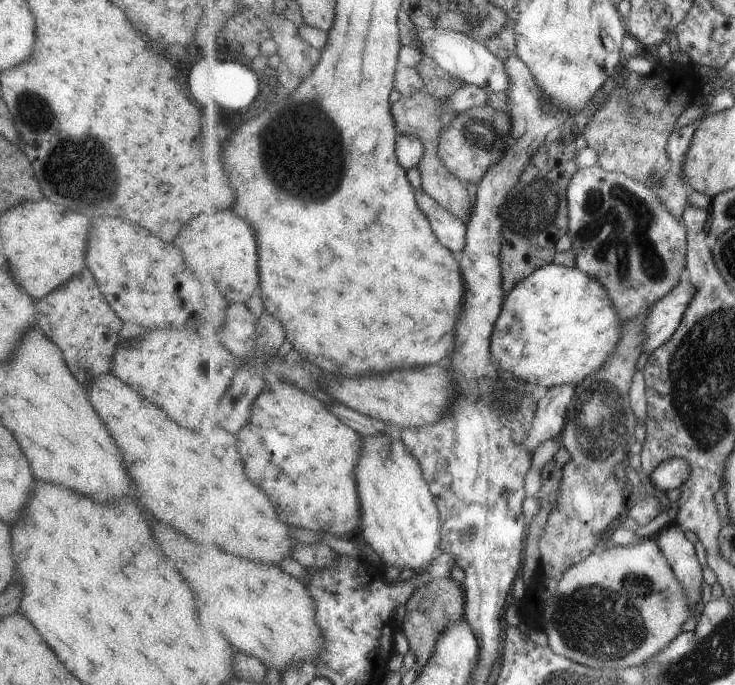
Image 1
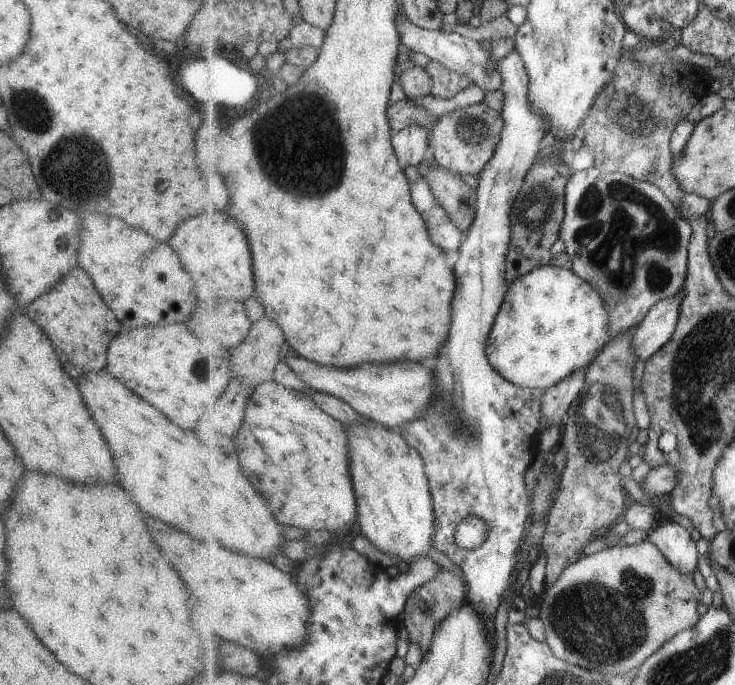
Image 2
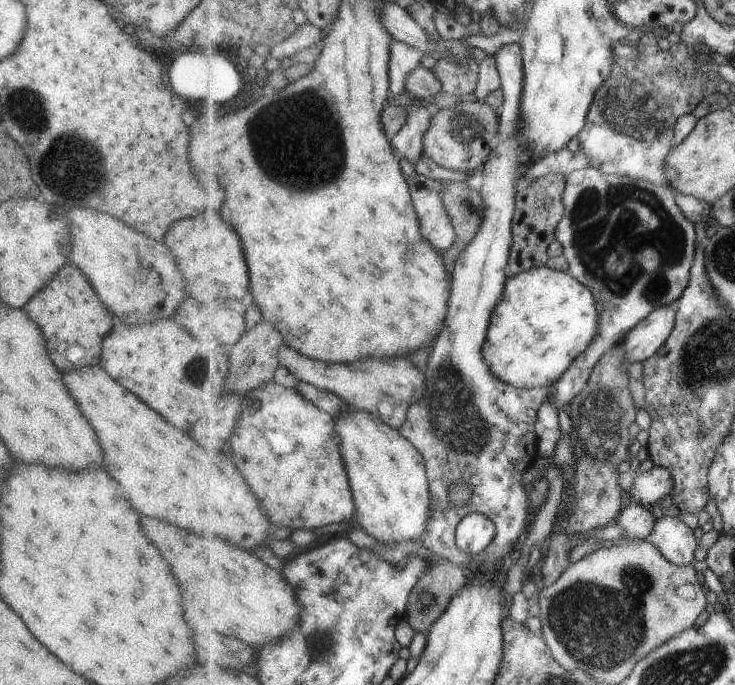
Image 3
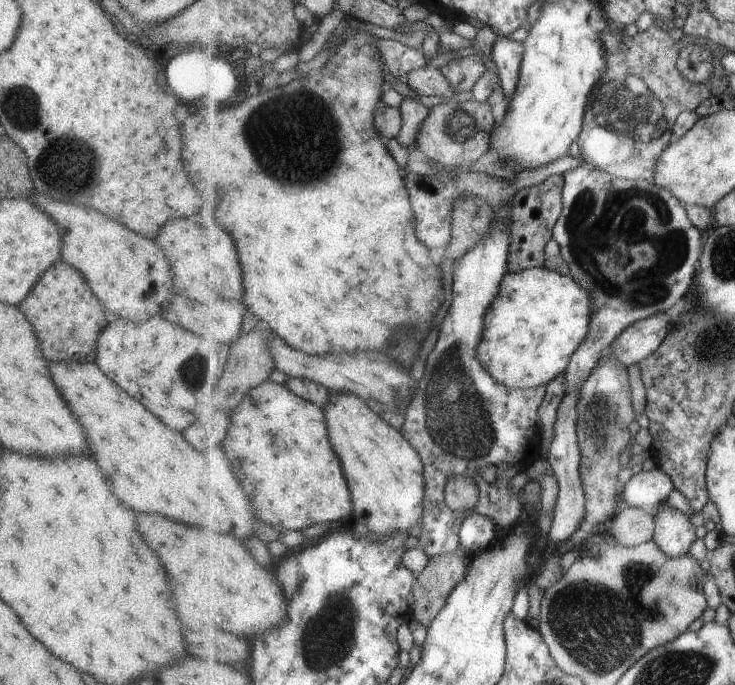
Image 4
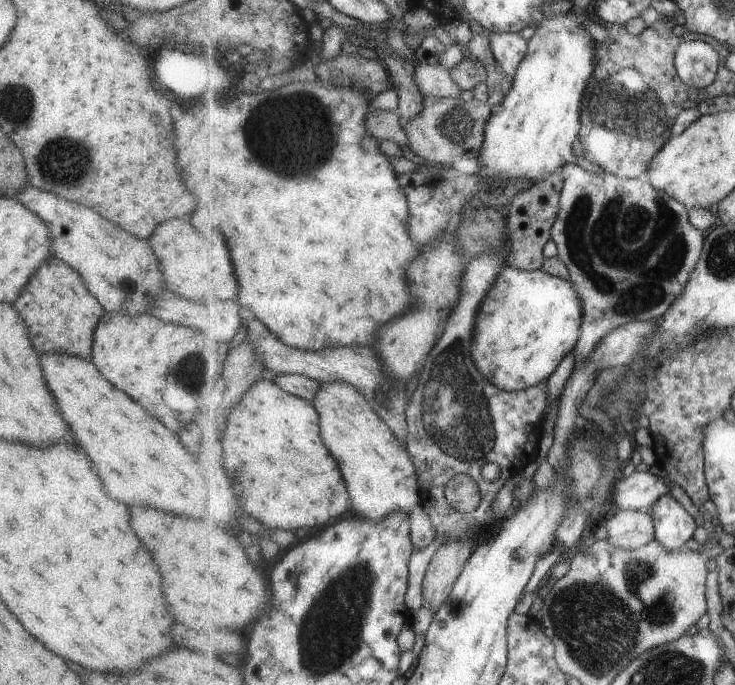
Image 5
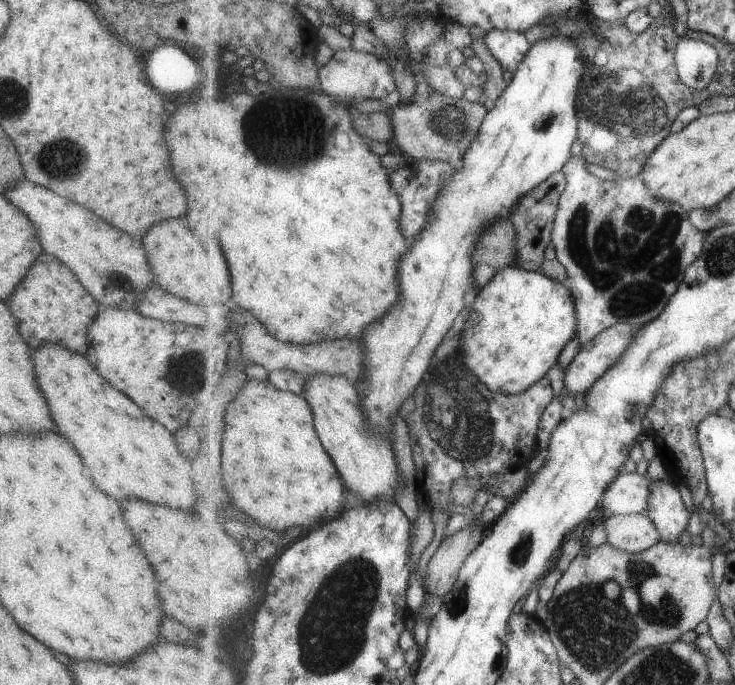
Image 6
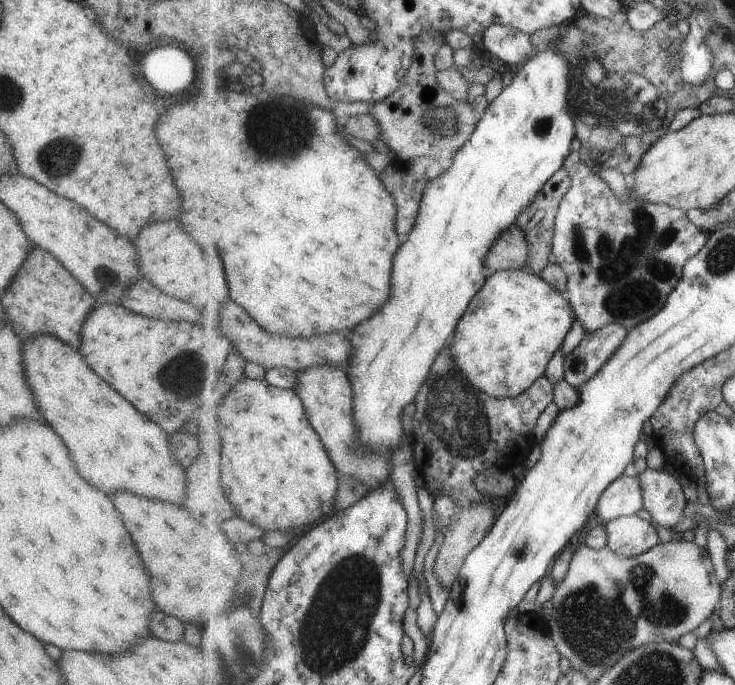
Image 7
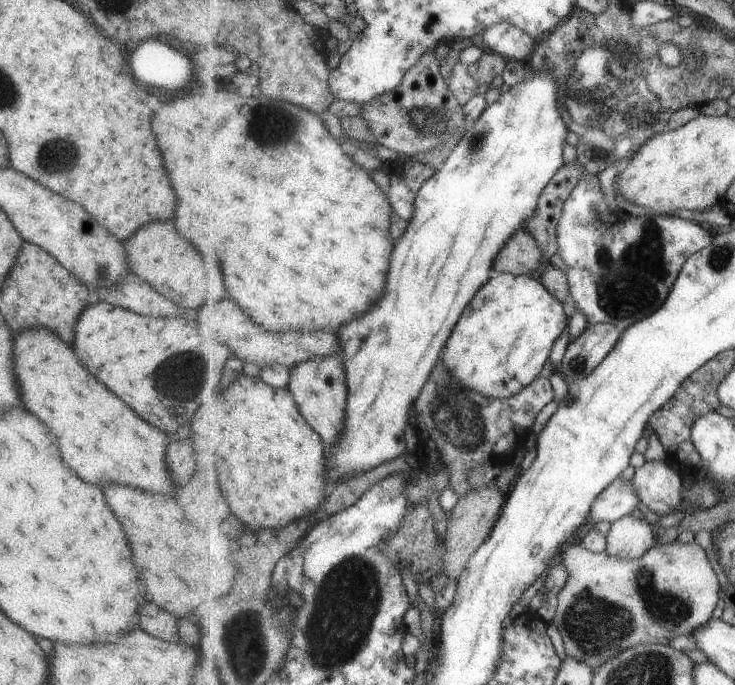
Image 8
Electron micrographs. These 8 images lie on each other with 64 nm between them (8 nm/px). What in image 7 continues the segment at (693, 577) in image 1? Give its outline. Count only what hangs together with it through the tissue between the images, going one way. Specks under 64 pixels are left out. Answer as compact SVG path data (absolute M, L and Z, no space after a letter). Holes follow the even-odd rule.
M665 466L657 471L647 468L639 478L644 487L645 514L671 530L682 522L688 502L679 480L664 469Z

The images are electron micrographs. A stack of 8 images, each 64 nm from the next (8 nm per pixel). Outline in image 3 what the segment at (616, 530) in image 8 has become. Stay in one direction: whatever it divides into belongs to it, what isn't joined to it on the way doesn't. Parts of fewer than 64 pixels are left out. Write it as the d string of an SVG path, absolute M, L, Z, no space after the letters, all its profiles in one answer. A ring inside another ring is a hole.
M628 502L617 523L623 527L623 536L636 543L640 540L647 541L647 538L653 534L657 521L653 512L645 505Z

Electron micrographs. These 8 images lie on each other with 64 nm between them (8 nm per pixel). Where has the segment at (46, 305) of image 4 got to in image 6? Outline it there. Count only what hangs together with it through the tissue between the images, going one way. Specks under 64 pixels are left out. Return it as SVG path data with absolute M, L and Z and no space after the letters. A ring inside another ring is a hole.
M44 251L31 264L24 280L17 284L16 290L4 304L17 320L18 332L29 349L39 348L43 344L60 345L79 355L86 354L86 335L101 308L77 281L73 272Z

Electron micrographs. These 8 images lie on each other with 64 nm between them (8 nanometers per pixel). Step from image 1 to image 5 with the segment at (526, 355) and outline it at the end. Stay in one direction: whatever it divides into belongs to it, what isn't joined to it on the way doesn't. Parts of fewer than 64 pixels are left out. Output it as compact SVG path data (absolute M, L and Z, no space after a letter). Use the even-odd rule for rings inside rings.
M505 266L477 314L471 358L497 388L515 392L543 382L576 348L583 328L584 302L576 286L539 270Z

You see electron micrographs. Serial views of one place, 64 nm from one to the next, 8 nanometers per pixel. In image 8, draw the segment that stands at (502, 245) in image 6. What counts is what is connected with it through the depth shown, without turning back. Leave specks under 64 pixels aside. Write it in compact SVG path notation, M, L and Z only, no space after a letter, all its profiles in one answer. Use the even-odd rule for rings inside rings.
M524 228L507 242L492 266L493 273L512 273L513 275L536 275L539 270L547 268L549 261L544 262L544 251L540 250L533 236Z

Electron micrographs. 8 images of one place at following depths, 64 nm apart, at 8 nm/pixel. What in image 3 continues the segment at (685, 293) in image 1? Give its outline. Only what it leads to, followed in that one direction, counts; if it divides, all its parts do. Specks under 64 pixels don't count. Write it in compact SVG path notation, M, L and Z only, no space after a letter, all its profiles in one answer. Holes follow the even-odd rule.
M680 302L660 305L644 321L641 321L622 341L631 362L643 363L651 358L667 342L676 325Z

